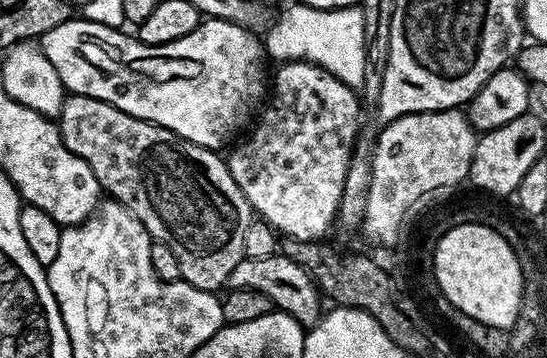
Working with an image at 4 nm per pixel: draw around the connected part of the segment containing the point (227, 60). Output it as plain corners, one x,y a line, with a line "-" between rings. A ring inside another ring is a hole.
206,17
187,36
162,46
148,46
125,32
70,18
41,35
39,48
51,60
68,93
111,103
208,150
220,151
232,134
244,131
266,101
265,47
247,26

